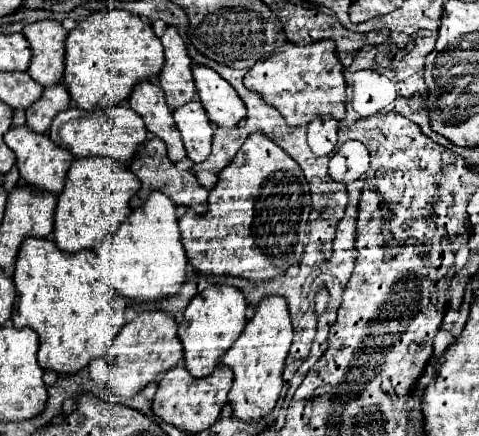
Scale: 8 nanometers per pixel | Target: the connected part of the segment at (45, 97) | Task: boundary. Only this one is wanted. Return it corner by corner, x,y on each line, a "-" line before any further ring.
62,83
54,85
54,87
46,87
42,93
42,99
38,99
34,105
30,105
26,109
26,125
34,133
46,133
50,129
52,119
60,111
66,111
70,107
70,103
72,103
72,99

